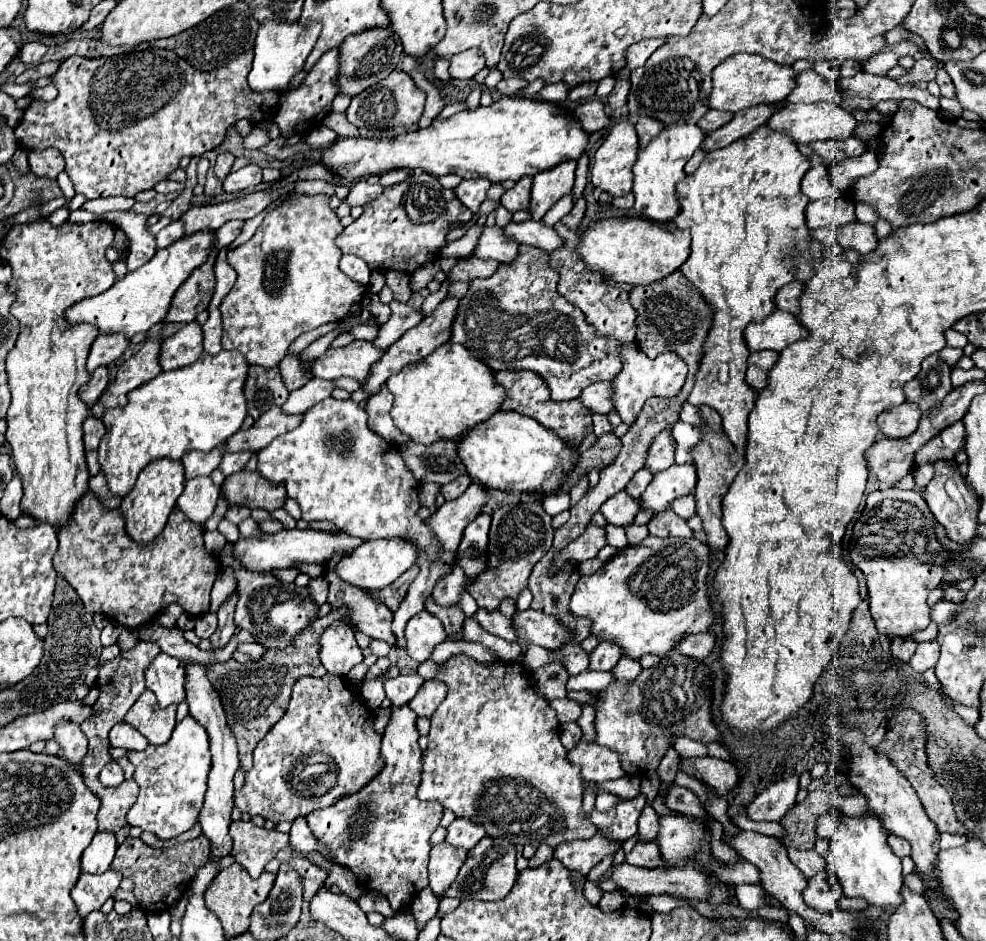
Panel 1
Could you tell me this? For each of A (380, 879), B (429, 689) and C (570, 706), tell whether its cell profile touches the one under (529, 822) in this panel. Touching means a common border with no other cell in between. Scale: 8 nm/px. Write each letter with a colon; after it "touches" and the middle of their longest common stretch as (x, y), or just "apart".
A: touches (418, 786)
B: touches (444, 698)
C: touches (554, 711)

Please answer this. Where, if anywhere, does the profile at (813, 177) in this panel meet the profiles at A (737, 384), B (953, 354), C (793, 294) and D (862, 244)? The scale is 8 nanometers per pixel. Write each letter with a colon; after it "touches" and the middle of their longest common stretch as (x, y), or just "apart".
A: touches (800, 185)
B: apart
C: apart
D: apart

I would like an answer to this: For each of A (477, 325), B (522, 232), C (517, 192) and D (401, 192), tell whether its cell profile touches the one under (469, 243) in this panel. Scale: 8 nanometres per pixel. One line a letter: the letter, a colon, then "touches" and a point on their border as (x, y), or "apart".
A: apart
B: apart
C: apart
D: touches (439, 250)

